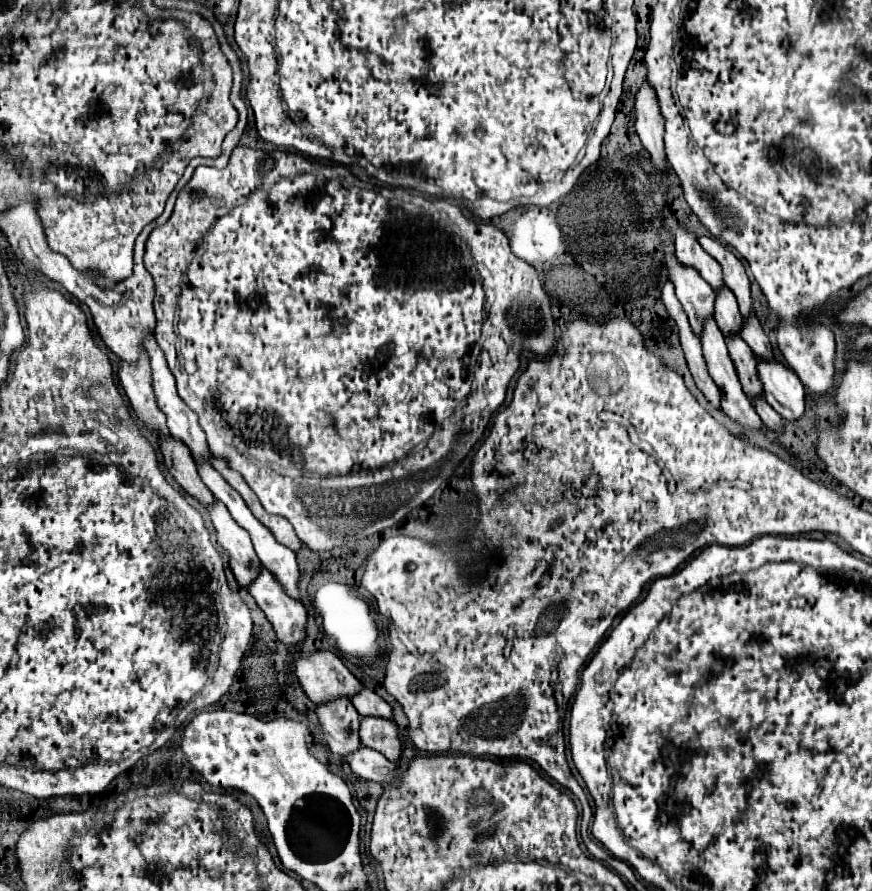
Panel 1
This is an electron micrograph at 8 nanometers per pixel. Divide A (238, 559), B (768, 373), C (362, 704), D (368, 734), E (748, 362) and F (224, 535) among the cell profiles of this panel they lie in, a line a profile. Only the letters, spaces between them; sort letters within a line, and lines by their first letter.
A F
B
C
D
E

